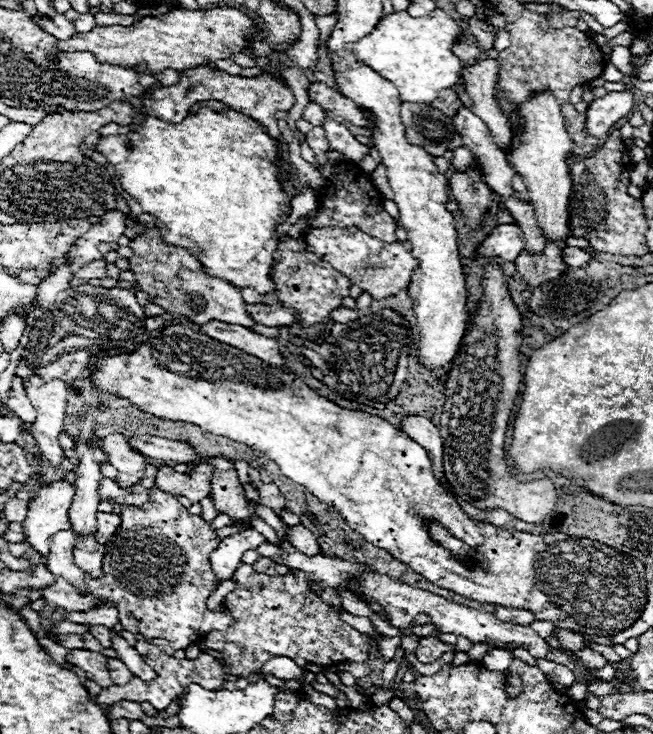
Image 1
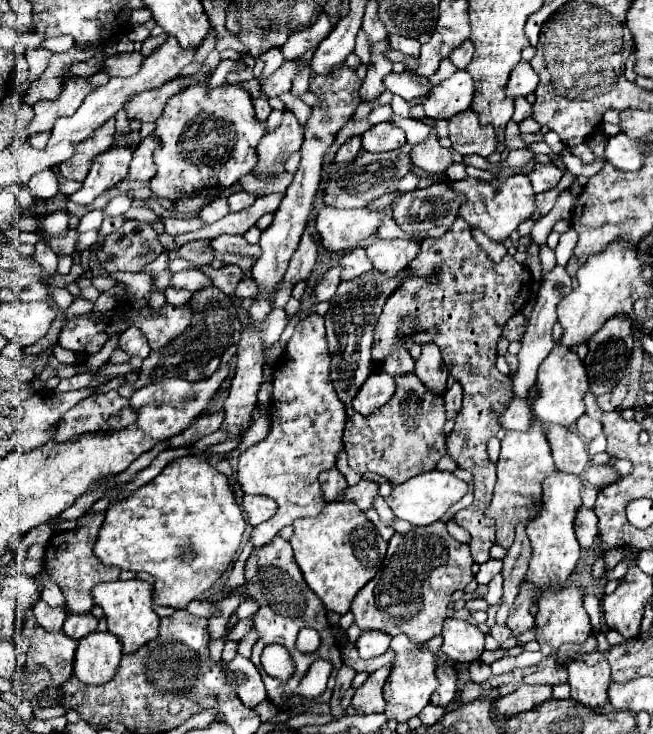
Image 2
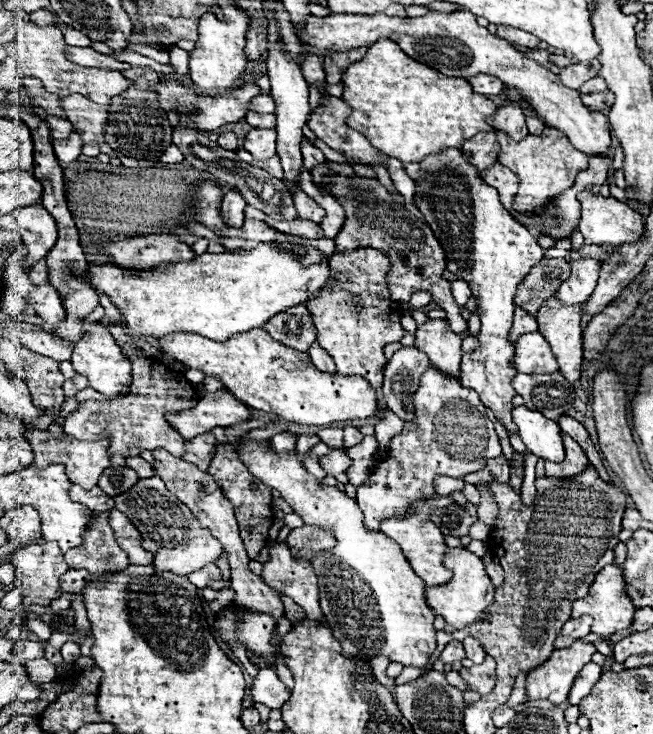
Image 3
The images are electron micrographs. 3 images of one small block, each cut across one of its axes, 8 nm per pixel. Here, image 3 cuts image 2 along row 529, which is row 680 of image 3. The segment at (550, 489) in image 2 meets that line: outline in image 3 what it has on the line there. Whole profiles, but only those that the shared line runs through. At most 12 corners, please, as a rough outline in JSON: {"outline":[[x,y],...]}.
{"outline":[[576,640],[526,678],[530,700],[562,704],[596,652]]}

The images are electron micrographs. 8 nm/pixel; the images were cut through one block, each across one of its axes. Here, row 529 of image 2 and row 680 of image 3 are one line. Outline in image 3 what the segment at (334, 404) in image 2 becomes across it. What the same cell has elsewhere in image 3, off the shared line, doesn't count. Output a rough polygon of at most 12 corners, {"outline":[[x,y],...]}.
{"outline":[[276,670],[252,680],[254,702],[282,708],[290,698]]}

